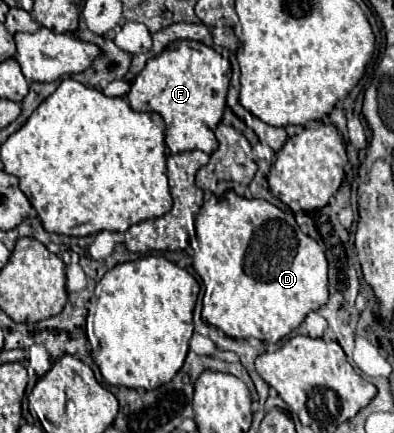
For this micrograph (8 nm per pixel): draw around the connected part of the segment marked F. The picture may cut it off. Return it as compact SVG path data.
M181 40L147 62L143 72L133 80L127 100L133 110L161 114L167 124L165 144L173 154L185 150L203 150L211 154L217 150L213 130L225 110L229 68L229 62L213 48L199 42Z

